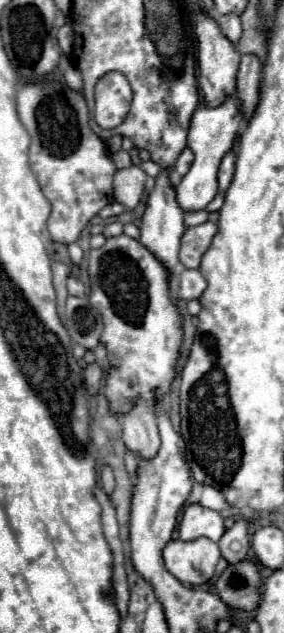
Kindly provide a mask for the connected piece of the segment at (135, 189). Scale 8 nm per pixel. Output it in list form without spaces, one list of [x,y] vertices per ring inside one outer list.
[[[131,166],[131,168],[125,168],[125,170],[117,170],[117,180],[119,184],[115,184],[115,200],[119,204],[123,204],[125,208],[135,208],[141,200],[141,194],[145,190],[145,182],[147,182],[147,174],[137,168],[137,166]]]

